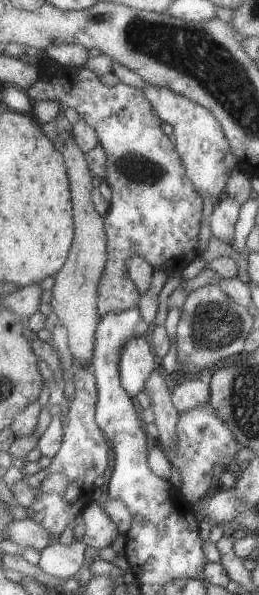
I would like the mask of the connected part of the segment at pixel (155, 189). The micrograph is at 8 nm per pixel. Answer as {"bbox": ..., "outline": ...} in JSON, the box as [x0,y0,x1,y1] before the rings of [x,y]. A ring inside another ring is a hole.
{"bbox":[28,67,203,320],"outline":[[[43,67],[42,78],[29,88],[28,93],[36,102],[39,100],[58,100],[62,109],[69,107],[78,112],[79,118],[98,134],[99,142],[107,155],[107,184],[112,190],[109,207],[104,216],[107,235],[107,262],[98,285],[99,320],[109,312],[125,312],[139,306],[141,293],[137,285],[127,274],[127,258],[143,256],[149,266],[171,275],[179,273],[198,257],[199,228],[203,218],[203,197],[195,190],[193,182],[187,176],[181,156],[165,132],[161,129],[162,120],[154,111],[153,105],[140,88],[119,82],[113,87],[103,84],[99,76],[89,68]]]}

